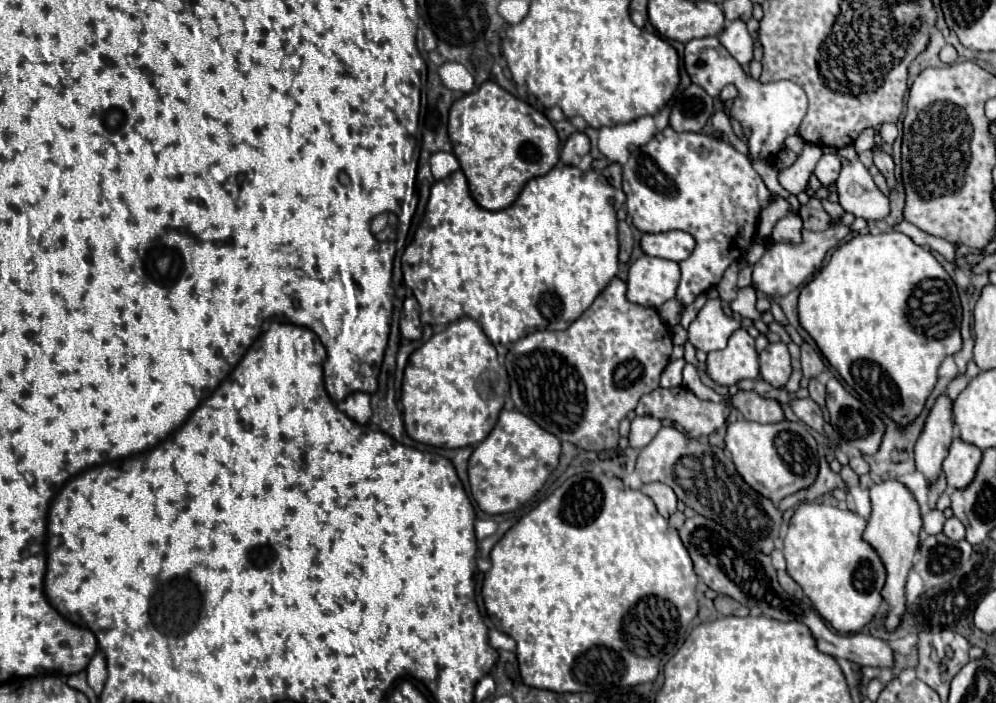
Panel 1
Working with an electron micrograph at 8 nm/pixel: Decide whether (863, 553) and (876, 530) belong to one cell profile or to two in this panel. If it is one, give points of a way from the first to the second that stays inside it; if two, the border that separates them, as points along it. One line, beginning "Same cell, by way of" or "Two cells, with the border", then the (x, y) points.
Two cells, with the border (868, 519), (863, 538), (875, 548), (881, 560), (883, 560), (883, 564), (885, 564), (887, 581), (882, 591), (885, 604)

